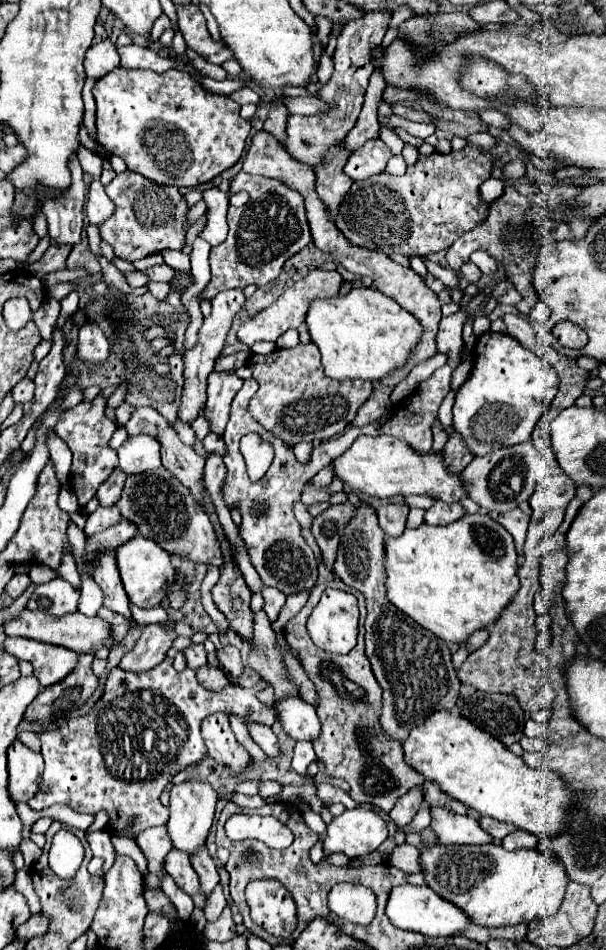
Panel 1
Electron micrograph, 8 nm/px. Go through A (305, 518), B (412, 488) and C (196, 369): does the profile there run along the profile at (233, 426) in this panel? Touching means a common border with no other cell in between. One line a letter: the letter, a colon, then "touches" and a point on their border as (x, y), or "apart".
A: touches (294, 514)
B: touches (352, 443)
C: apart

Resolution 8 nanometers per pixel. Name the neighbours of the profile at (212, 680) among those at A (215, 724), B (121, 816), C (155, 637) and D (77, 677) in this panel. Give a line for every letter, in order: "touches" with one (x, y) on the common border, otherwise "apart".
A: apart
B: touches (206, 687)
C: apart
D: apart

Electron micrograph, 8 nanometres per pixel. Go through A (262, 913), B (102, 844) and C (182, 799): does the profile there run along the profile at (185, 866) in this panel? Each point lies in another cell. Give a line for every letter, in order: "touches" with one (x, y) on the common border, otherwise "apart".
A: apart
B: apart
C: touches (181, 850)

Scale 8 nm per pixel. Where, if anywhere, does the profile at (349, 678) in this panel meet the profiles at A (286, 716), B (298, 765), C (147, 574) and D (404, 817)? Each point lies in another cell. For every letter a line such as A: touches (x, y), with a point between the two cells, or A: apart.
A: touches (319, 724)
B: touches (314, 749)
C: apart
D: touches (402, 795)

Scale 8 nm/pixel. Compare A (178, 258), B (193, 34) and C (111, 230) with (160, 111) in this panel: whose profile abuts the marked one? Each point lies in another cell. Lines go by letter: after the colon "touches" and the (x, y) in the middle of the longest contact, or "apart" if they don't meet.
A: apart
B: apart
C: touches (154, 181)

